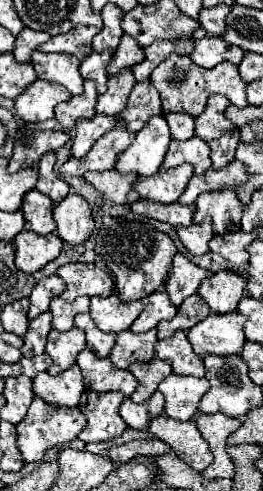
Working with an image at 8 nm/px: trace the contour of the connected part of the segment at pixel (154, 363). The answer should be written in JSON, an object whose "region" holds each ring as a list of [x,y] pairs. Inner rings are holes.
{"region":[[[155,357],[147,363],[133,363],[129,367],[129,371],[135,375],[135,379],[139,383],[135,393],[131,395],[131,399],[135,403],[145,403],[157,391],[157,385],[167,375],[171,375],[171,363],[167,363],[167,359],[157,359]]]}

